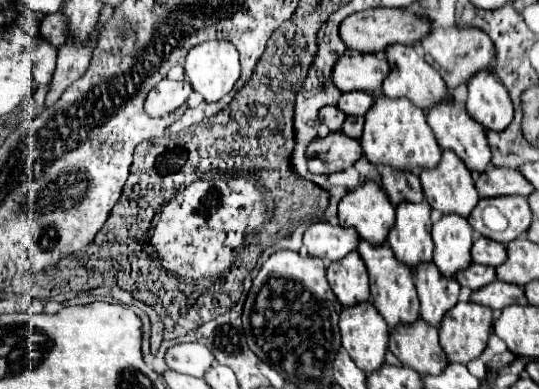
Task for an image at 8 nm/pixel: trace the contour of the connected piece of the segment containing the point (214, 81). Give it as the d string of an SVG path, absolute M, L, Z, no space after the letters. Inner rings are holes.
M206 41L206 43L200 43L200 45L196 45L196 47L192 47L188 51L186 61L184 61L184 71L186 71L186 79L192 85L192 89L196 93L202 93L206 103L214 103L218 99L222 99L226 93L230 93L230 89L234 87L234 83L240 77L238 51L228 41Z

